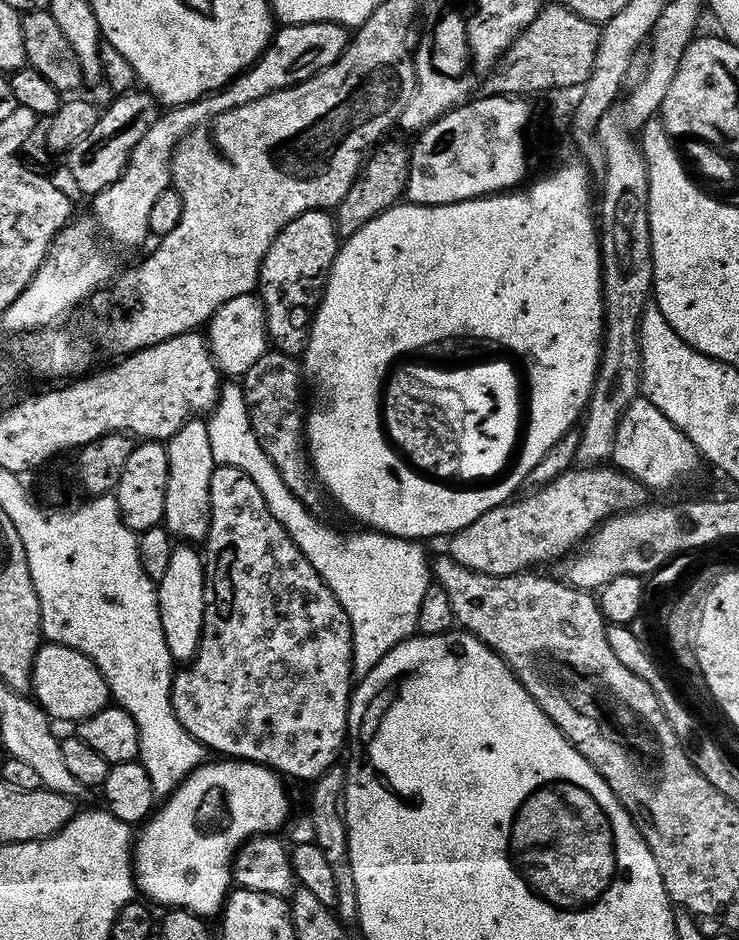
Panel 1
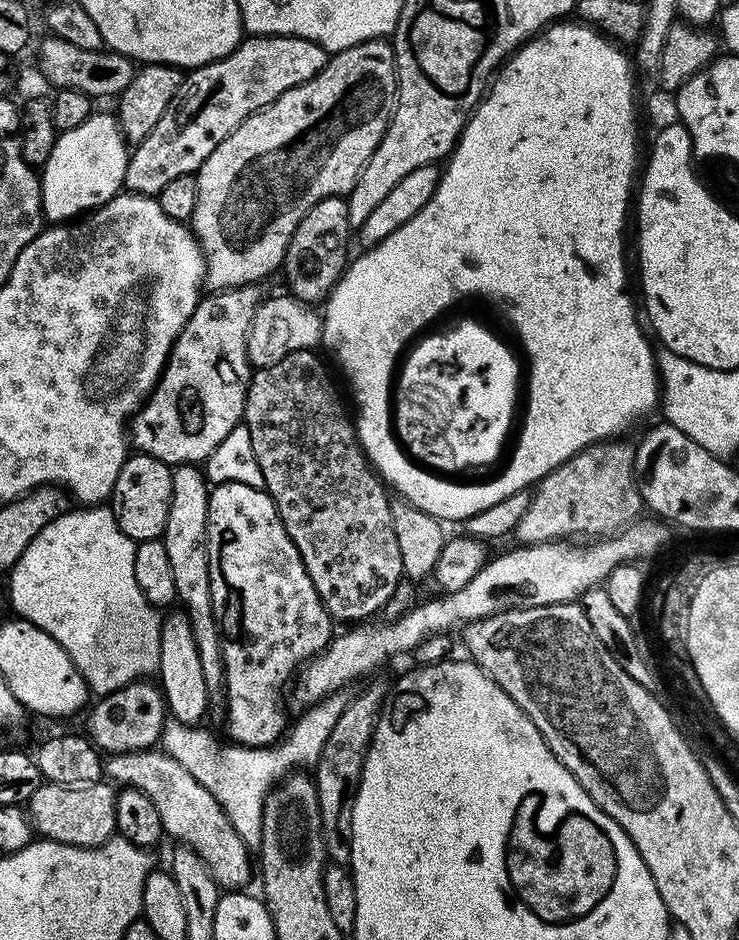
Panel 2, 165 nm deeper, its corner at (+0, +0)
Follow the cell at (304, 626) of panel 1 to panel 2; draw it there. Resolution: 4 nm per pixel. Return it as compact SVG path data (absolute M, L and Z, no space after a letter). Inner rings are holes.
M226 482L225 484L215 485L208 494L208 569L212 577L210 578L210 594L212 595L215 607L218 609L218 627L220 629L220 650L222 654L222 662L224 663L224 682L222 685L222 696L228 699L228 740L234 744L240 744L243 748L261 748L267 744L273 744L284 735L286 729L289 727L289 717L284 717L284 708L280 705L280 687L287 685L293 679L294 673L301 666L308 663L313 656L319 656L323 652L324 647L332 641L334 635L334 621L328 615L327 610L322 606L322 602L318 598L318 590L314 590L314 582L310 582L310 574L306 574L306 566L302 562L302 558L298 554L298 546L294 546L294 542L290 542L290 534L286 534L286 526L282 526L282 518L278 514L278 510L274 506L274 502L268 497L267 492L263 488L255 488L254 486L246 486L242 482Z

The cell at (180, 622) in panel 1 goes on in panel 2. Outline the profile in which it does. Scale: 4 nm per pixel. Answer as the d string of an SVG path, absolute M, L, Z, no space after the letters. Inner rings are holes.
M182 610L172 611L160 621L158 687L164 693L167 715L175 723L196 726L208 712L210 693L206 686L206 676L202 674L202 664L198 662L198 644L194 642L190 618Z

